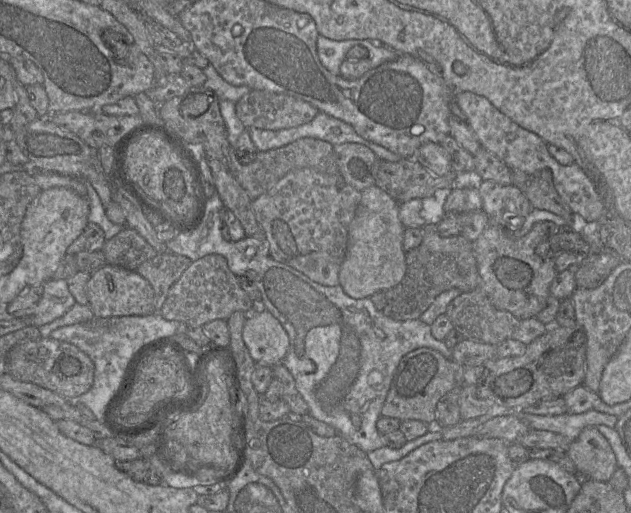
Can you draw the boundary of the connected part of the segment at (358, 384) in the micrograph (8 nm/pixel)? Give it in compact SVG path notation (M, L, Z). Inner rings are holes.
M215 192L207 200L205 215L200 226L191 232L177 233L173 239L166 242L167 249L172 253L188 257L192 262L210 254L222 255L237 277L246 276L256 283L266 309L281 322L287 331L290 345L282 363L292 374L297 390L309 407L309 414L331 425L337 430L338 435L366 452L375 471L385 463L400 460L423 444L441 440L442 427L429 424L426 434L412 441L406 441L399 449L392 449L385 446L384 436L377 430L376 424L381 416L392 378L403 356L415 349L426 347L440 352L447 359L453 359L452 351L444 341L433 337L430 325L439 315L445 314L448 304L463 292L456 288L444 291L434 299L419 319L395 321L378 311L371 298L352 298L340 285L324 286L312 281L298 270L275 261L269 255L268 245L263 245L256 238L245 236L235 242L225 240L222 236L220 218L220 210L223 207L219 194ZM247 247L255 249L253 257L246 256Z

